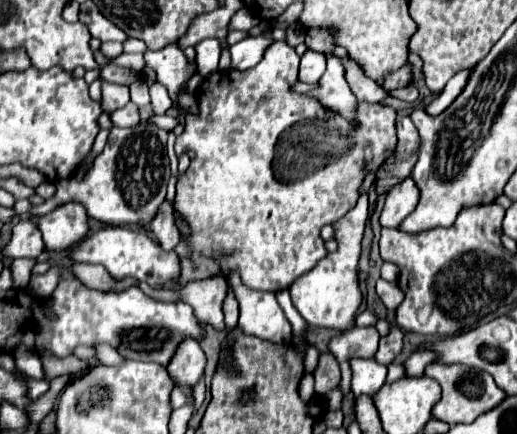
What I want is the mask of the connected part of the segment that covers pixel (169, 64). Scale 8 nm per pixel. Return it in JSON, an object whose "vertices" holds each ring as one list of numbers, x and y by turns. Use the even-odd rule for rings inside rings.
{"vertices":[[170,44,158,52,148,50,144,54,146,66,154,68,158,74,158,82,166,86,170,98,172,98,172,108,178,108,178,94,180,86,198,72,196,62,190,62,184,52,178,48,178,44]]}

